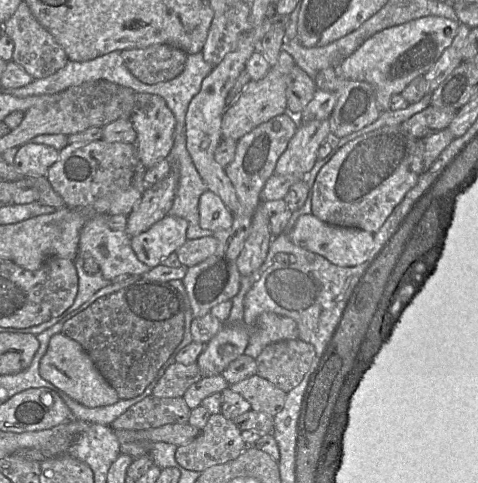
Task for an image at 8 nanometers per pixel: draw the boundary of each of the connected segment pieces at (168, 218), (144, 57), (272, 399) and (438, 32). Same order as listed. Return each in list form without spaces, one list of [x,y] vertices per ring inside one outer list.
[[[168,214],[147,231],[130,239],[137,258],[150,268],[176,252],[187,240],[188,222]]]
[[[154,44],[123,50],[121,56],[137,79],[146,84],[157,84],[179,76],[186,66],[188,54],[172,45]]]
[[[258,373],[230,386],[234,392],[243,396],[250,403],[253,410],[275,416],[284,407],[287,393]]]
[[[425,16],[404,24],[385,28],[359,46],[351,55],[346,57],[337,67],[342,78],[365,81],[372,84],[376,90],[376,100],[381,112],[390,110],[389,101],[393,94],[401,91],[416,77],[423,76],[431,69],[448,48],[457,34],[460,23],[440,16]]]

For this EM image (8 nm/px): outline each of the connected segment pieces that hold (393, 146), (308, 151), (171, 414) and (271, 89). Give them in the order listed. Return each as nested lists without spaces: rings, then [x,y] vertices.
[[[402,123],[387,125],[370,131],[366,134],[356,137],[355,139],[347,142],[343,145],[335,155],[320,169],[317,174],[316,180],[313,185],[312,192],[312,214],[323,222],[331,225],[343,226],[343,227],[355,227],[362,230],[366,230],[371,233],[375,233],[379,230],[387,217],[391,214],[393,209],[403,200],[406,193],[417,183],[419,176],[423,173],[422,163],[422,142],[420,139],[414,137],[409,131],[407,131]]]
[[[328,119],[299,121],[294,136],[276,163],[274,174],[306,179],[318,159],[319,146],[330,133]]]
[[[153,394],[129,407],[111,423],[117,430],[140,430],[166,424],[189,422],[192,408],[183,396],[158,397]]]
[[[281,51],[277,63],[270,68],[269,72],[259,80],[251,80],[242,90],[239,97],[228,106],[223,114],[221,133],[222,138],[238,140],[259,124],[287,111],[287,76],[296,65],[293,57]]]

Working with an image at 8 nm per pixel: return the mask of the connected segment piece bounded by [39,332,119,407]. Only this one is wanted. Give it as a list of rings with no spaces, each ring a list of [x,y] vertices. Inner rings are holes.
[[[62,332],[51,337],[47,351],[41,358],[39,372],[42,378],[84,406],[105,406],[119,400],[116,389],[99,372],[81,344]]]

